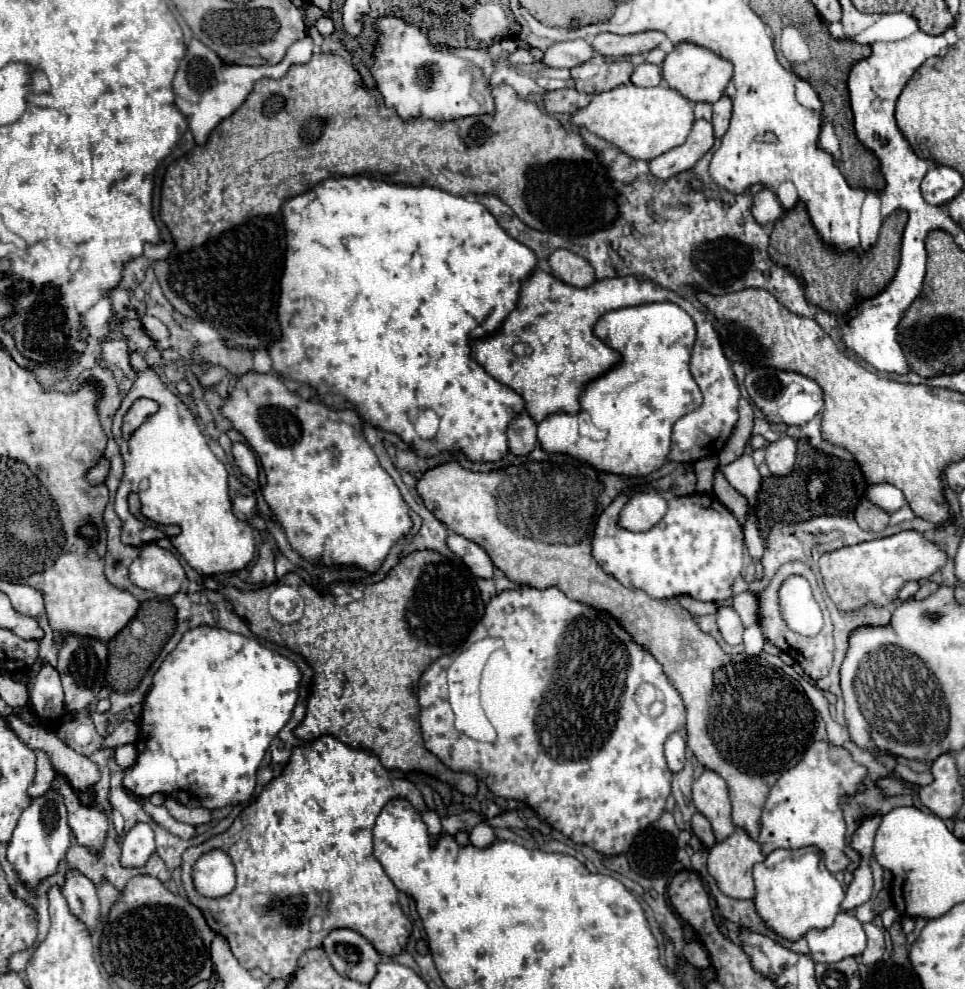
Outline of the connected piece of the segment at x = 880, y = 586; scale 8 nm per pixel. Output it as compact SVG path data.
M900 531L892 537L874 539L850 547L840 547L836 551L828 551L820 557L820 573L824 579L824 587L838 611L852 613L860 607L872 603L876 607L888 605L896 597L896 589L888 589L886 579L896 577L906 581L928 579L932 573L942 569L946 563L946 553L918 531Z

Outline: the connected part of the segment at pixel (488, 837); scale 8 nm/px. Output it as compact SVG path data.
M478 823L474 829L472 829L472 833L470 833L470 843L474 845L474 847L478 847L478 849L486 849L486 847L490 847L492 843L494 843L494 829L490 827L490 825L486 825L486 823Z

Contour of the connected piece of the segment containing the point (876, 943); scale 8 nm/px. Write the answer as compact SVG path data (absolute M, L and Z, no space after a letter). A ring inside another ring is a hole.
M864 923L864 931L866 931L866 937L868 937L868 945L866 945L864 953L862 953L862 963L864 965L874 965L882 957L884 947L886 947L884 933L874 923Z

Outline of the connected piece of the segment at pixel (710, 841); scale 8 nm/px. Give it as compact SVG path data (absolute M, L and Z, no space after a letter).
M698 811L692 815L692 831L694 831L694 835L696 835L706 847L712 847L712 845L716 843L708 819L706 819L702 813L698 813Z

